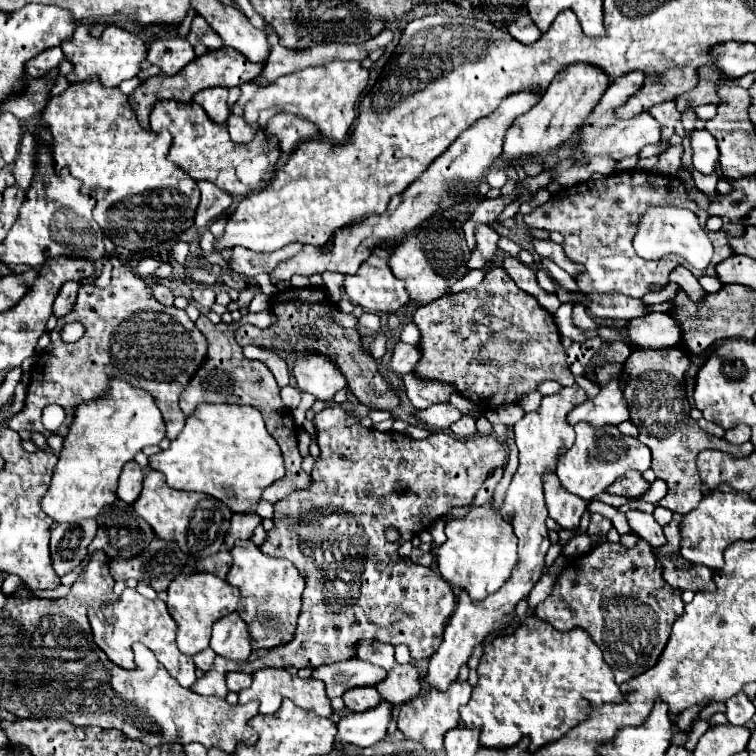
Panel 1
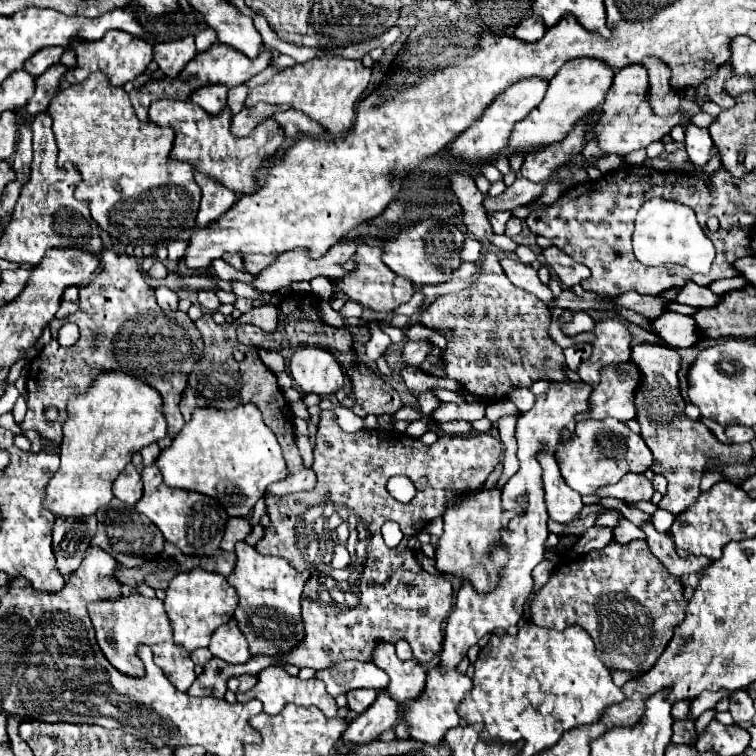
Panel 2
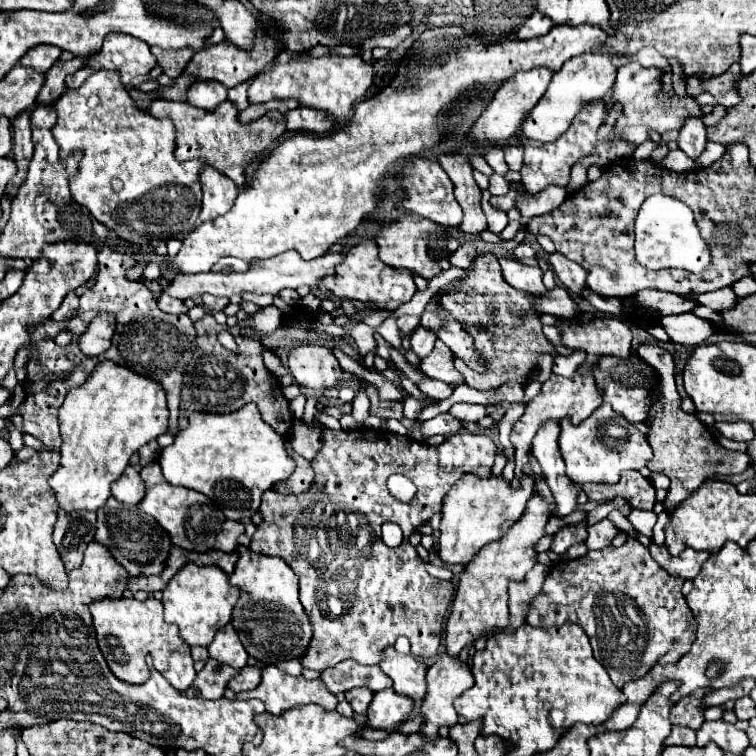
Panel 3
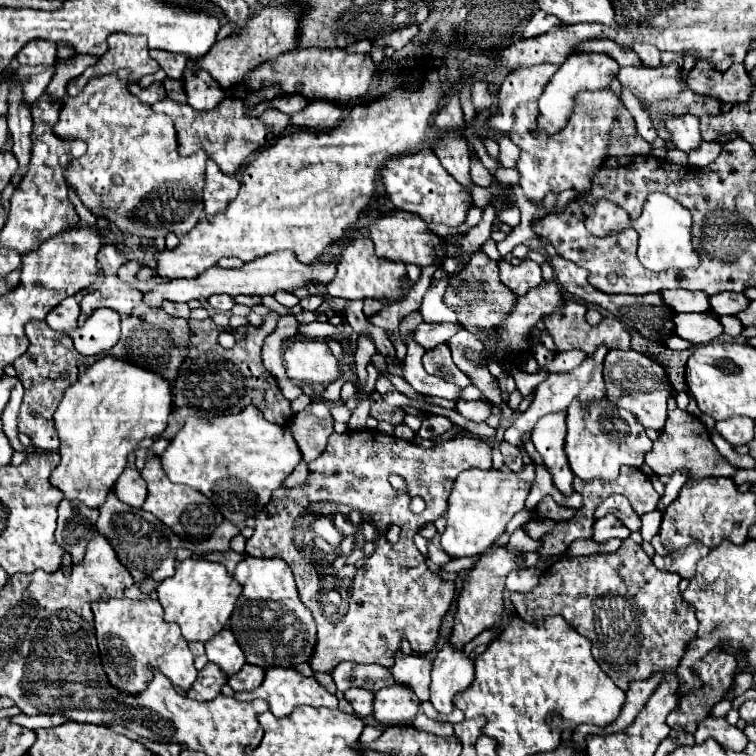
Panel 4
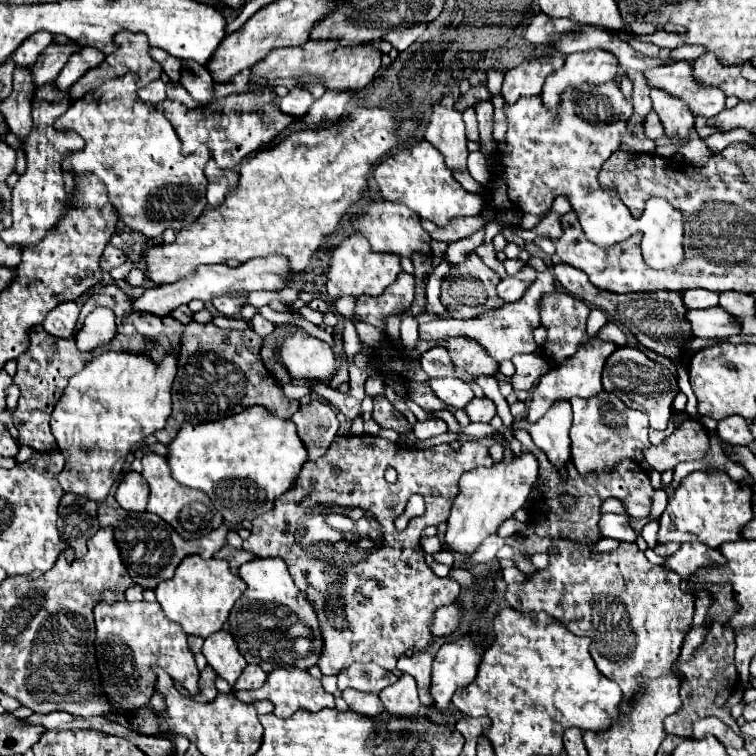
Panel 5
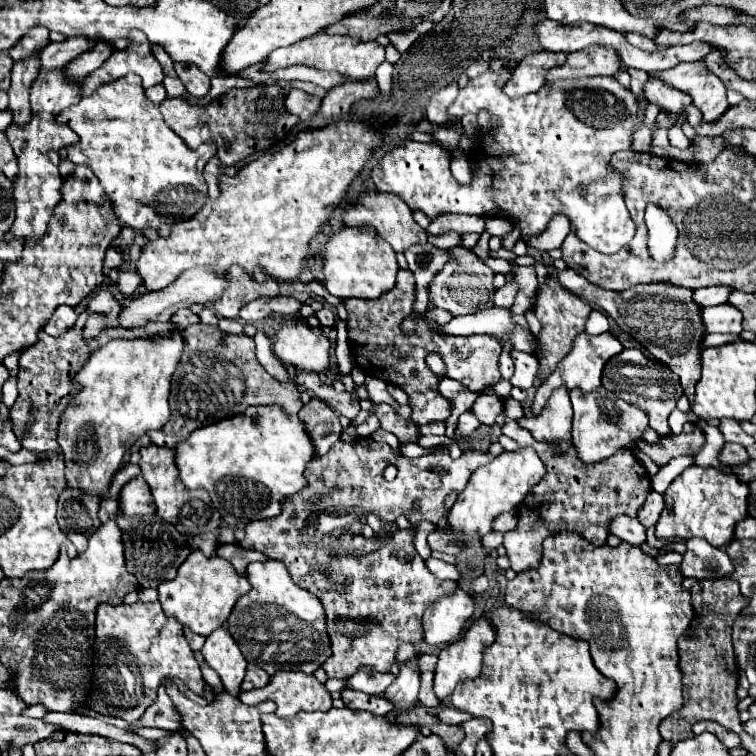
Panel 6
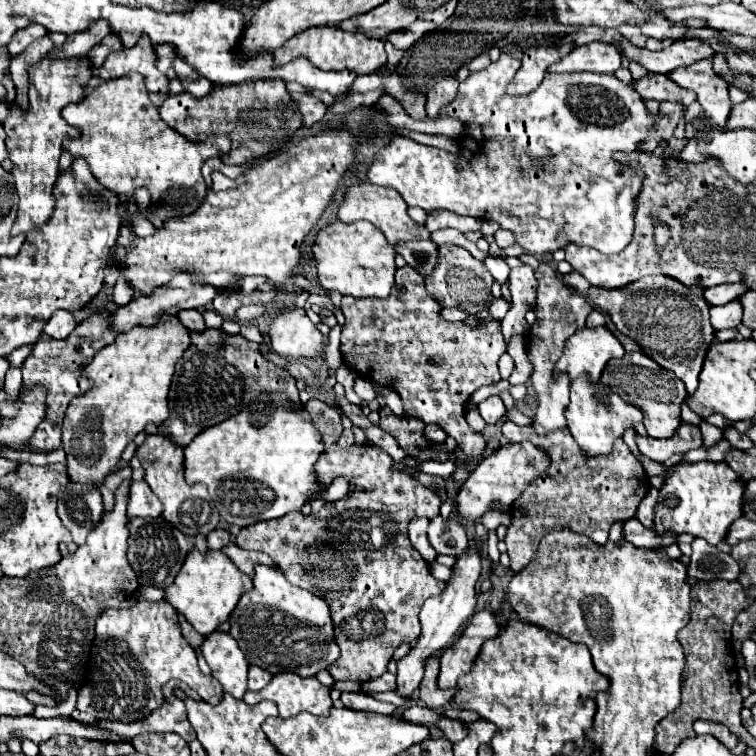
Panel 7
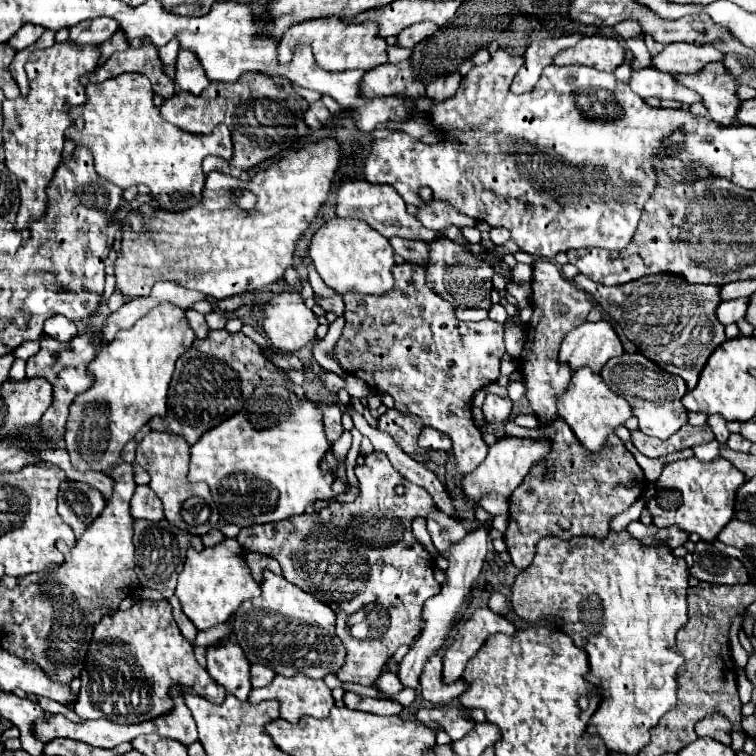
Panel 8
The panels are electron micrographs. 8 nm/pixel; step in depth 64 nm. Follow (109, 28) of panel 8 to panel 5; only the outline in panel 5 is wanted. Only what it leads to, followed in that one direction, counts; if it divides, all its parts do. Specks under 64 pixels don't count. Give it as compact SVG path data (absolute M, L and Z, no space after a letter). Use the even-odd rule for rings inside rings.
M70 42L70 44L50 44L42 52L40 60L32 66L32 74L34 74L36 86L40 86L44 82L56 80L56 76L60 74L60 70L68 62L68 58L74 52L78 52L78 50L80 50L80 46L76 42Z

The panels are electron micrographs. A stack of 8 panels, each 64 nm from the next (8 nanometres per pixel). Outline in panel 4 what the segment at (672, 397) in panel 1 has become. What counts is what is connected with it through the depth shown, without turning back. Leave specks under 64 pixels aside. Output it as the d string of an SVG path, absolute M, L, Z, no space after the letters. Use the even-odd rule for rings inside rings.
M674 398L668 402L668 424L664 426L660 438L654 440L652 450L646 454L646 464L658 476L662 476L662 474L670 476L678 468L688 468L690 480L702 480L708 476L732 476L736 472L736 466L732 466L728 460L724 460L718 454L716 446L710 440L706 426L696 416L690 416L688 412L680 410L676 406Z

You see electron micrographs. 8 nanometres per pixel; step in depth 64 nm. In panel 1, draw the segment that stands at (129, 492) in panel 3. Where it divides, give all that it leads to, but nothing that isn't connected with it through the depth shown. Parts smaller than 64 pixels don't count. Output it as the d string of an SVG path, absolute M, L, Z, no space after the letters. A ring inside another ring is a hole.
M134 460L127 462L120 474L118 488L116 488L118 498L124 500L126 504L134 504L136 496L140 496L140 492L142 492L142 480L144 480L142 468Z

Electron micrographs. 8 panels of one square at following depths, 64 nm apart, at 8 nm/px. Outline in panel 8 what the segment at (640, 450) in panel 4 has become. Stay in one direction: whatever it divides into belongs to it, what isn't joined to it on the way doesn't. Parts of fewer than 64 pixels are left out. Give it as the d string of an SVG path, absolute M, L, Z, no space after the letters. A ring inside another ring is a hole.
M580 368L572 372L572 380L566 392L562 392L556 398L556 406L558 406L558 414L568 422L580 444L592 452L598 452L604 446L604 438L612 434L616 426L620 426L626 418L632 418L632 412L628 410L628 402L622 396L614 394L604 384L602 376L592 372L590 368Z

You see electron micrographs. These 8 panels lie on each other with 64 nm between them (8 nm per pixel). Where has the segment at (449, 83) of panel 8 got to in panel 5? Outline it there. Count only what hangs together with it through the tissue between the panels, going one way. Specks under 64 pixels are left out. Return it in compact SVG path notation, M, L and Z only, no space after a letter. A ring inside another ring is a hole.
M452 88L438 104L432 108L432 116L426 128L426 140L436 146L444 158L450 170L466 170L466 134L464 134L464 122L462 114L456 112L454 104L460 96L458 88Z

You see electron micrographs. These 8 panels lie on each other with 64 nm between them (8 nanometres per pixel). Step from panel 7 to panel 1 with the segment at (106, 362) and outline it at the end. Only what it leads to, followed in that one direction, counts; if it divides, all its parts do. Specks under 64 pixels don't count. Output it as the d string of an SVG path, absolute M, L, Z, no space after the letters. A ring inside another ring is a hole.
M122 378L108 380L108 390L104 396L96 400L88 400L84 404L78 404L74 410L74 422L68 428L68 434L64 436L64 444L60 450L60 460L56 464L50 488L46 496L42 498L42 510L52 516L56 522L72 522L72 520L84 520L84 518L96 518L98 512L116 500L116 486L118 476L126 462L134 458L136 452L140 452L148 444L160 444L166 438L166 426L162 420L162 414L156 406L156 400L150 392L136 388L128 384Z

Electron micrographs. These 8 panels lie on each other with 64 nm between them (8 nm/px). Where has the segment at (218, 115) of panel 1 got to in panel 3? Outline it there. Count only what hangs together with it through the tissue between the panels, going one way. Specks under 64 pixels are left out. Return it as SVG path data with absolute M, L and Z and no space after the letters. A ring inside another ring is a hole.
M196 80L188 88L188 104L204 110L214 110L220 102L224 102L228 90L214 80Z

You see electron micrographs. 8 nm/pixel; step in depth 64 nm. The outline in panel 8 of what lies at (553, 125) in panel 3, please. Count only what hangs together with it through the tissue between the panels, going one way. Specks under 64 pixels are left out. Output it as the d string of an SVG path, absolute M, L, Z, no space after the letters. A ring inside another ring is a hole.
M584 36L576 46L562 50L554 64L584 64L596 70L614 72L624 62L624 46L618 38L606 36Z

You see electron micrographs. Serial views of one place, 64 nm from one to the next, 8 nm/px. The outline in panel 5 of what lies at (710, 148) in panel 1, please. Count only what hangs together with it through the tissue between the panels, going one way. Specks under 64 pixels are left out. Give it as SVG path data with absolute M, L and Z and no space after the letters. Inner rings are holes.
M650 88L650 98L666 128L666 136L680 136L684 142L688 142L688 132L694 130L694 114L690 112L688 104L660 88Z

